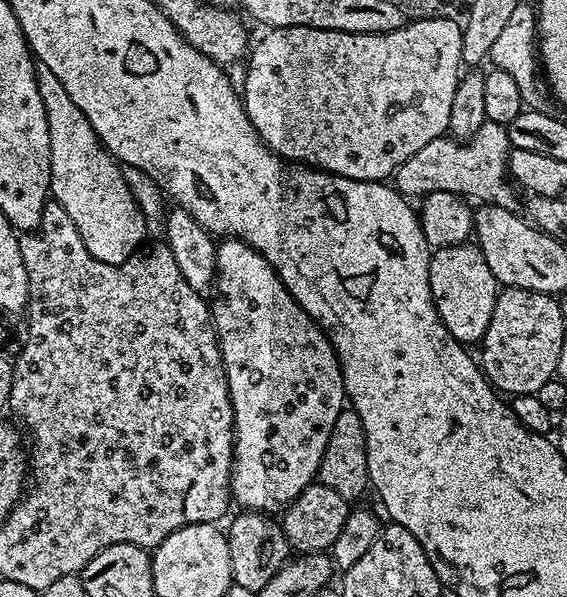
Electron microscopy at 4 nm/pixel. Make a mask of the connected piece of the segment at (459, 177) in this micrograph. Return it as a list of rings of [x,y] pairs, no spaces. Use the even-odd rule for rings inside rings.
[[[486,120],[471,139],[460,142],[442,136],[431,140],[431,144],[423,144],[415,156],[403,160],[403,164],[397,167],[391,182],[397,193],[409,200],[420,199],[436,190],[446,190],[470,199],[478,198],[478,203],[481,204],[492,203],[496,208],[513,210],[514,187],[507,181],[509,154],[508,131],[499,124]]]

